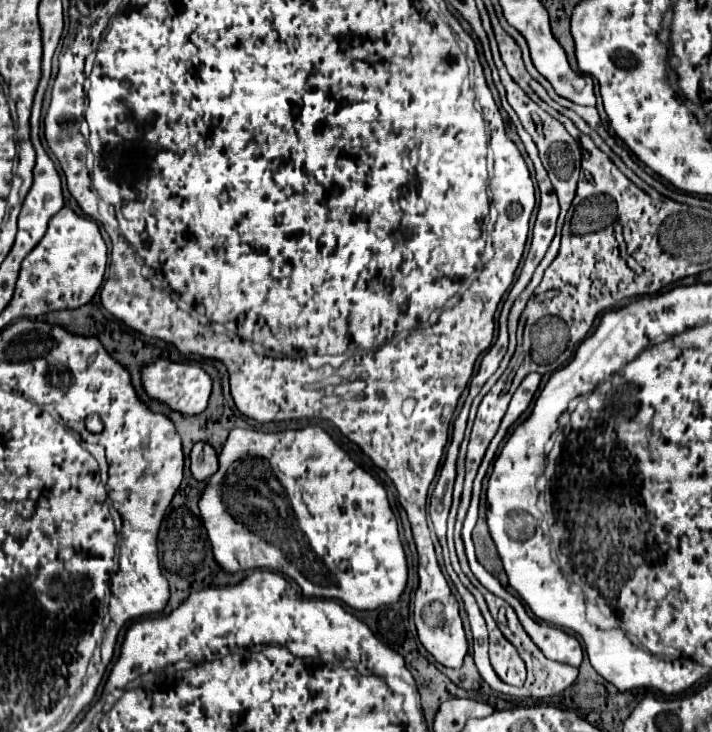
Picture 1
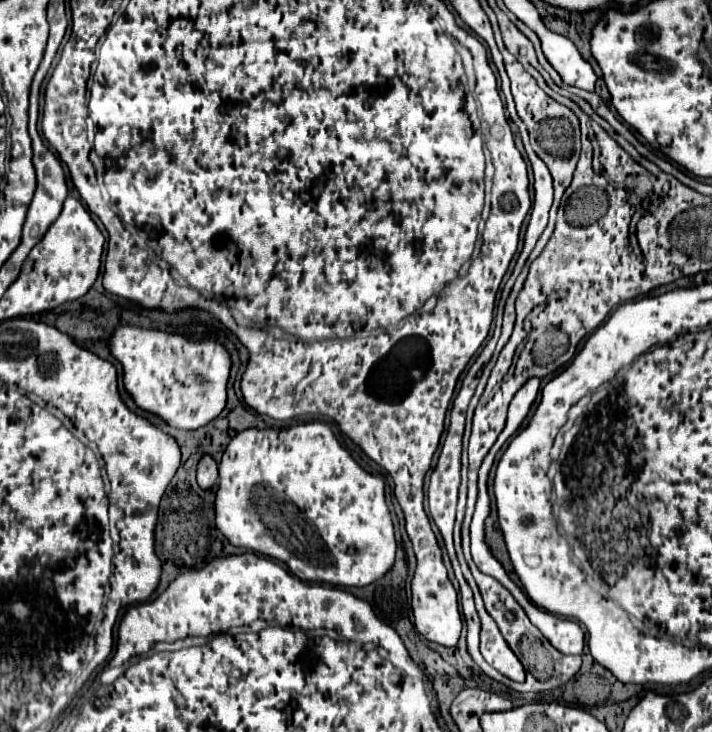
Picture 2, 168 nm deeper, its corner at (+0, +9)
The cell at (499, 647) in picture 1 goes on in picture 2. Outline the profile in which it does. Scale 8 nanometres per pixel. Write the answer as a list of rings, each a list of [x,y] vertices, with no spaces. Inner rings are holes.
[[[474,587],[474,599],[476,599],[476,609],[482,621],[482,633],[480,633],[480,651],[484,655],[484,659],[498,669],[502,675],[510,677],[512,681],[522,683],[524,681],[524,669],[522,663],[518,661],[518,657],[514,657],[514,653],[508,649],[496,621],[486,613],[480,591]]]

